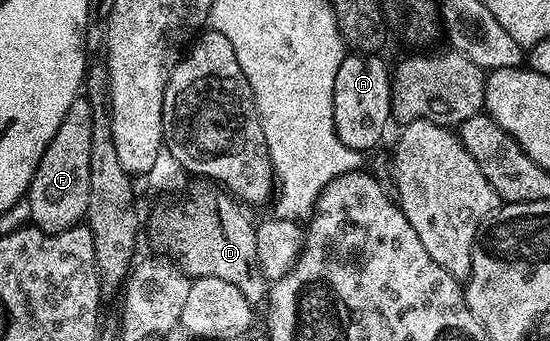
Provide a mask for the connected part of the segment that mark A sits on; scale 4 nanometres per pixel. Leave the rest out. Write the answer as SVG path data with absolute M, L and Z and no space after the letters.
M361 52L347 53L346 58L340 64L340 72L336 72L336 88L332 96L334 105L334 123L336 124L336 136L353 150L369 152L378 141L386 134L386 125L391 125L390 112L390 83L392 81L391 67L386 67L386 62L377 53L364 54Z

